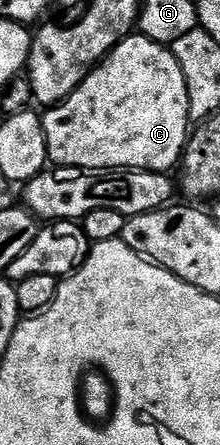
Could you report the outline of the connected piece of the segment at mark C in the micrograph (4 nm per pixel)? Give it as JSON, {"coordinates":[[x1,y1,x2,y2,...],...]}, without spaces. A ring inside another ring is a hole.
{"coordinates":[[134,34,126,38,123,42,115,45,111,51,105,55,104,60,89,73,83,83,66,100,59,104,54,104,48,109,49,113,44,113,45,137,47,138,47,150,49,160,54,165,62,168,108,168,110,170,128,170,138,168,144,172,172,173,180,165,182,156,185,155,185,145,189,143,191,135,191,121,189,119,189,99,187,98,187,82,183,78,183,70,179,70,179,62,175,54,164,44,157,44,151,38,140,34]]}

